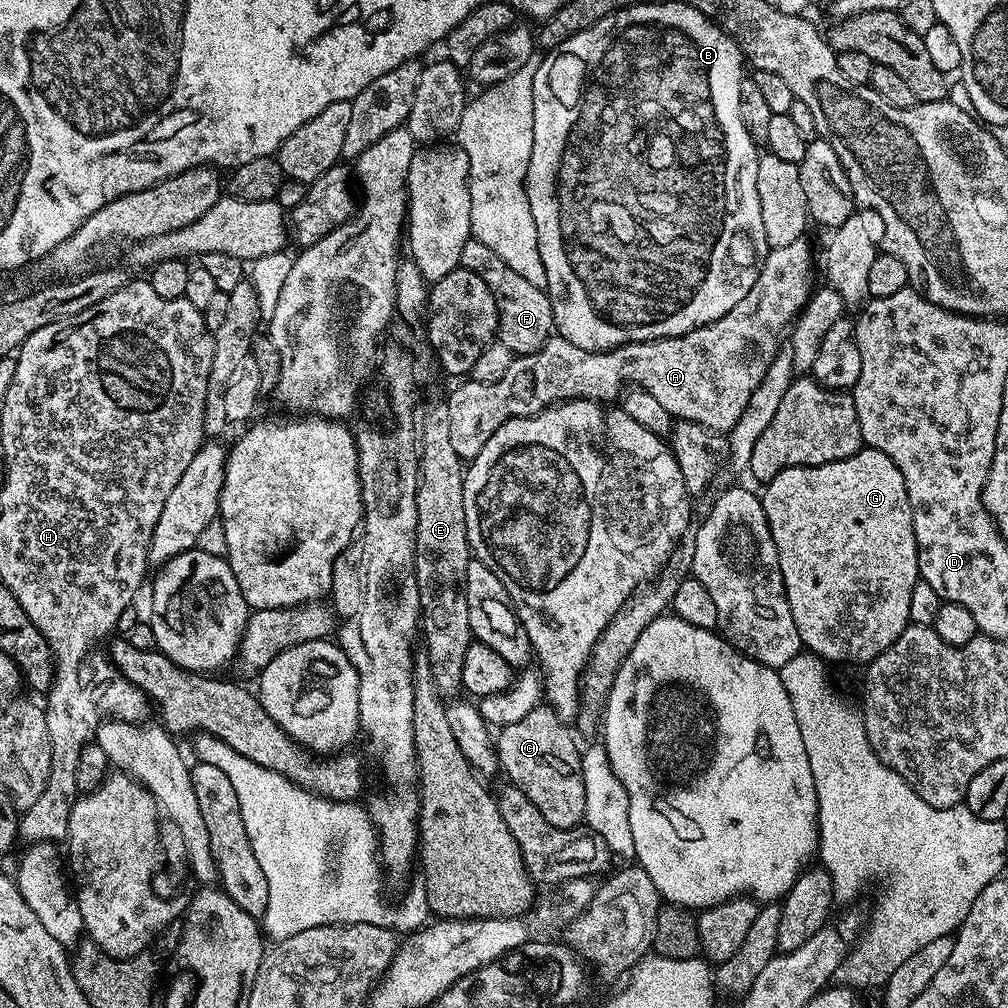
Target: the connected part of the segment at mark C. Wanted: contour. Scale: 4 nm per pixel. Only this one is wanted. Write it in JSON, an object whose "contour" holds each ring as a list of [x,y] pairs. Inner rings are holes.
{"contour":[[[541,702],[526,718],[511,726],[499,729],[495,737],[499,771],[505,772],[507,783],[513,784],[538,810],[550,826],[573,828],[584,820],[586,786],[584,785],[584,760],[573,729],[547,703]]]}

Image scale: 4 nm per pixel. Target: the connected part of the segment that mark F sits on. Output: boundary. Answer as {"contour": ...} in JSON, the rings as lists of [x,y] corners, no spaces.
{"contour":[[[471,238],[463,247],[459,267],[469,268],[486,286],[490,286],[490,294],[494,294],[496,309],[500,312],[500,326],[498,329],[499,343],[504,344],[516,356],[525,356],[537,352],[539,348],[553,335],[552,303],[547,291],[538,286],[533,286],[522,274],[510,270],[490,246]]]}

